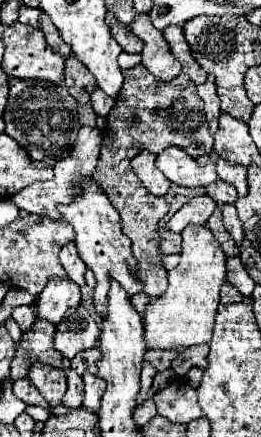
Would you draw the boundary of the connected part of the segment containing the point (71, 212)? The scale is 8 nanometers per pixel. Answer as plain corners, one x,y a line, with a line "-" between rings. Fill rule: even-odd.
88,181
82,189
80,195
70,205
58,207
60,215
74,227
76,231
76,247
82,257
82,261
92,269
96,277
96,287
94,287
94,309
96,313
104,319
108,311
108,291
110,291
110,281
118,281
128,295
142,293
142,281
138,281
136,271
138,271
138,261
132,255
132,241
122,233
120,225
120,215
114,211
114,207
108,203
108,197
102,193
102,189
94,183

